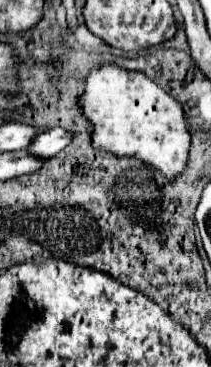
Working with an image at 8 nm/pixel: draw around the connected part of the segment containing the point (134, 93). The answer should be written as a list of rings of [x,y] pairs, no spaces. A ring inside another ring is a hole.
[[[103,66],[91,70],[85,82],[83,112],[93,124],[93,144],[119,156],[137,156],[139,160],[153,164],[167,178],[175,178],[183,172],[189,156],[191,134],[187,130],[185,114],[179,102],[175,102],[165,90],[161,90],[143,72],[129,72],[117,66]]]

